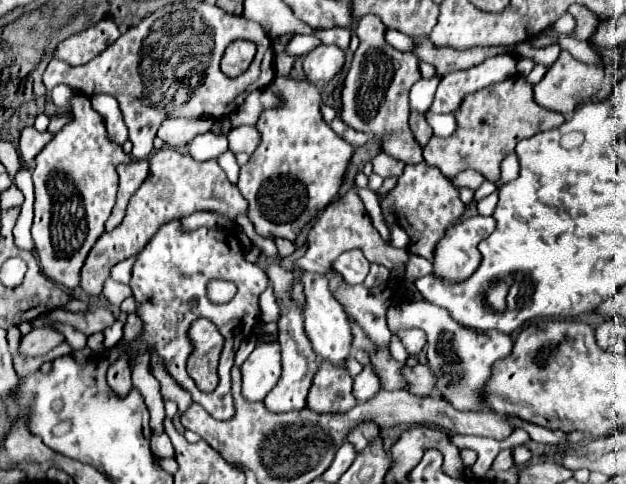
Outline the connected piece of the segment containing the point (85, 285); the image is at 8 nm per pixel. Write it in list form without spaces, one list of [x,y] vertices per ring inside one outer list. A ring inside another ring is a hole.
[[[160,149],[154,153],[154,157],[150,157],[150,175],[146,179],[146,183],[140,187],[140,191],[130,199],[128,203],[128,209],[126,209],[126,217],[124,221],[110,233],[104,233],[96,243],[94,247],[90,249],[88,257],[86,257],[86,263],[82,267],[82,281],[80,281],[80,287],[86,291],[86,293],[92,293],[92,295],[100,295],[102,289],[104,289],[104,281],[108,279],[110,275],[110,269],[118,263],[118,261],[124,261],[128,257],[136,257],[144,247],[146,243],[154,237],[154,233],[170,219],[176,219],[176,217],[186,217],[186,215],[192,215],[194,211],[198,209],[206,209],[206,211],[214,211],[214,213],[220,213],[220,215],[226,215],[230,219],[234,219],[238,213],[246,213],[246,201],[242,199],[238,187],[234,187],[224,169],[218,165],[218,159],[210,159],[210,161],[204,161],[204,163],[198,163],[194,161],[190,155],[182,155],[178,153],[176,149]],[[206,205],[230,205],[228,209],[206,209]]]

